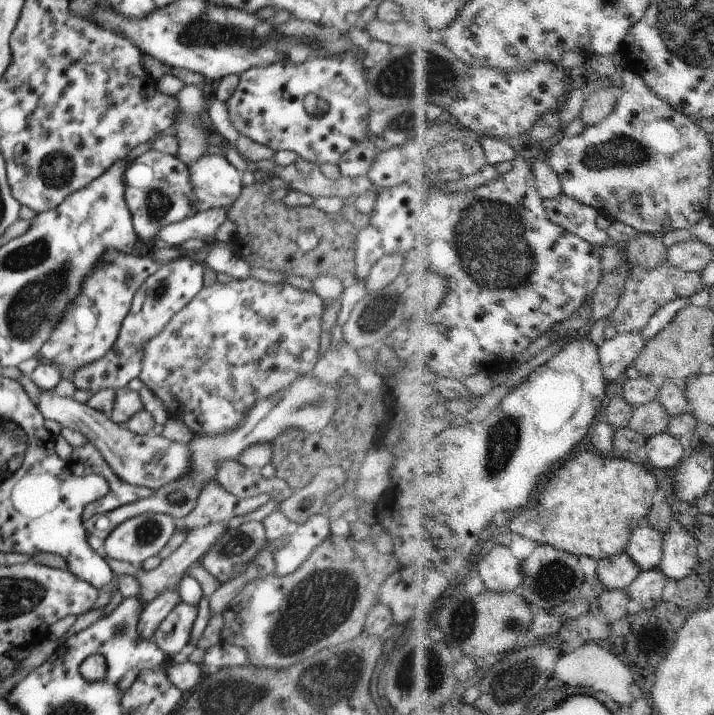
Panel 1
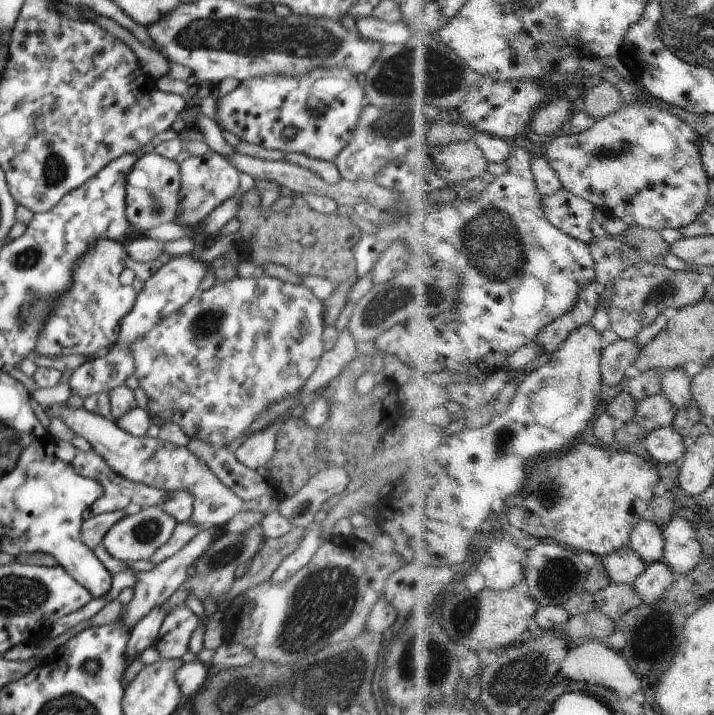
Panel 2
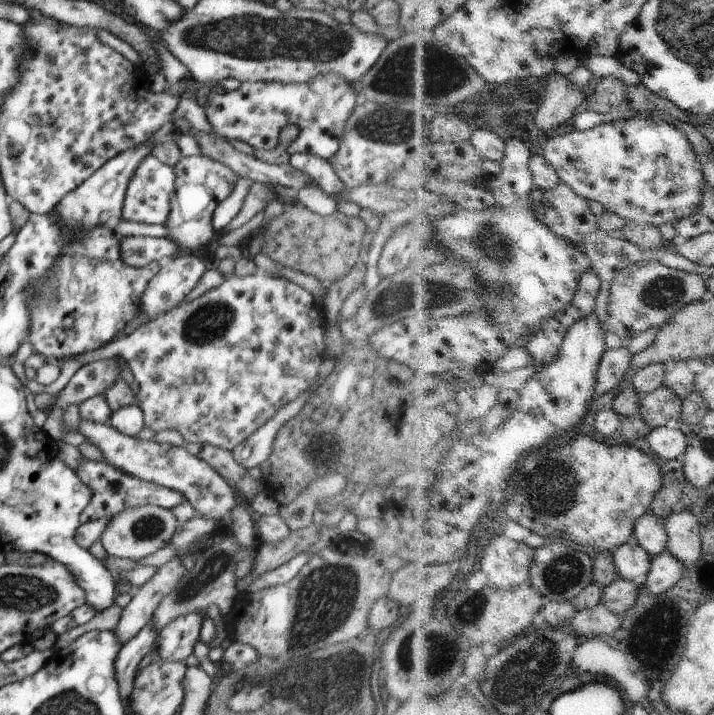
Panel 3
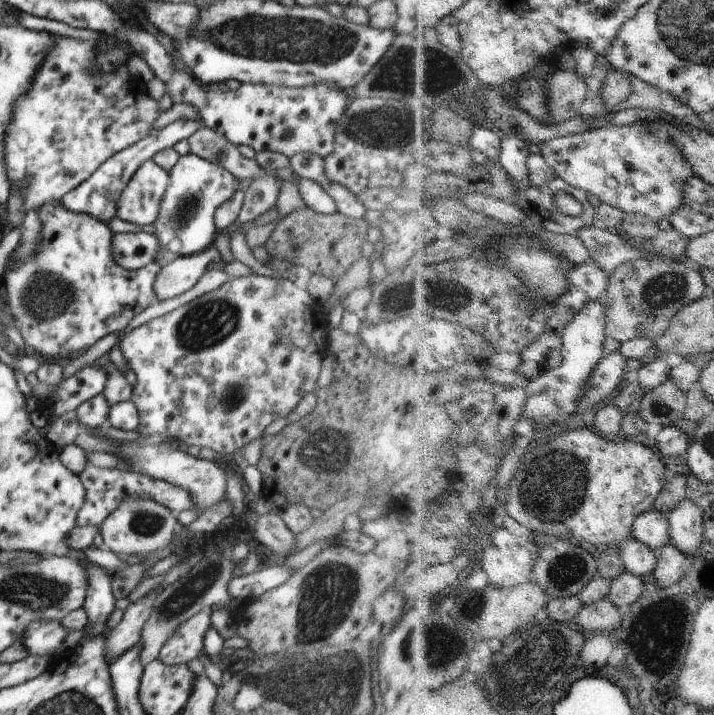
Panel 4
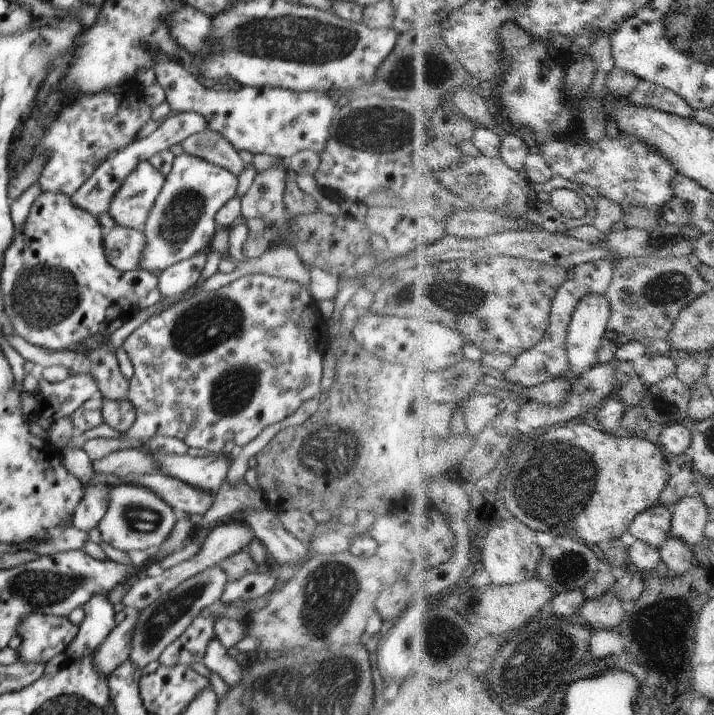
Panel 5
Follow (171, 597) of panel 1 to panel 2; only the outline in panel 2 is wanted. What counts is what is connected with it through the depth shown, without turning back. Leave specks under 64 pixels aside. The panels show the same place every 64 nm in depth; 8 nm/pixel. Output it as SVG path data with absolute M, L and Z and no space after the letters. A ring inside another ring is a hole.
M159 605L153 608L129 632L129 639L125 648L128 665L137 662L137 657L140 657L143 651L154 646L166 614L168 613Z

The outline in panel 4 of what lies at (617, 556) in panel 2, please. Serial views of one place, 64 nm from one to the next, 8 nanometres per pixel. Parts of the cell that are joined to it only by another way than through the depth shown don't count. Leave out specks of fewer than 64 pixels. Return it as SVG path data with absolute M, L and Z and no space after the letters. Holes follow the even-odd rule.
M635 536L624 545L623 557L627 571L641 577L654 573L660 562L660 552Z

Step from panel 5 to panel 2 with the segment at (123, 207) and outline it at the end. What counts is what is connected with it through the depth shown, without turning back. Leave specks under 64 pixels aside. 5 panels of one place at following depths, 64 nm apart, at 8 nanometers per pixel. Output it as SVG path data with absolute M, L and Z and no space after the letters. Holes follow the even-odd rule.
M154 151L140 156L128 173L125 186L126 216L138 235L145 236L144 231L175 220L181 207L180 188L179 162L171 161Z

